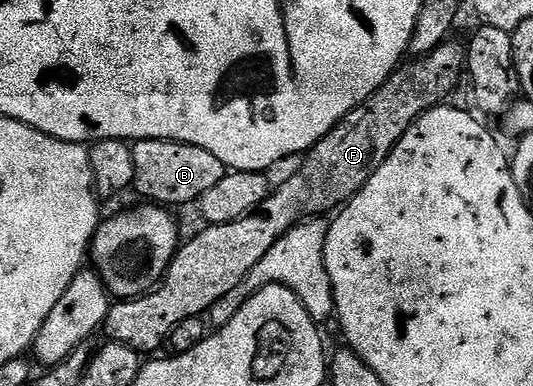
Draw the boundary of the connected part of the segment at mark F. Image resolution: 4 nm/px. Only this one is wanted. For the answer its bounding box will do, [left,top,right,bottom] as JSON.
[102,38,467,354]

